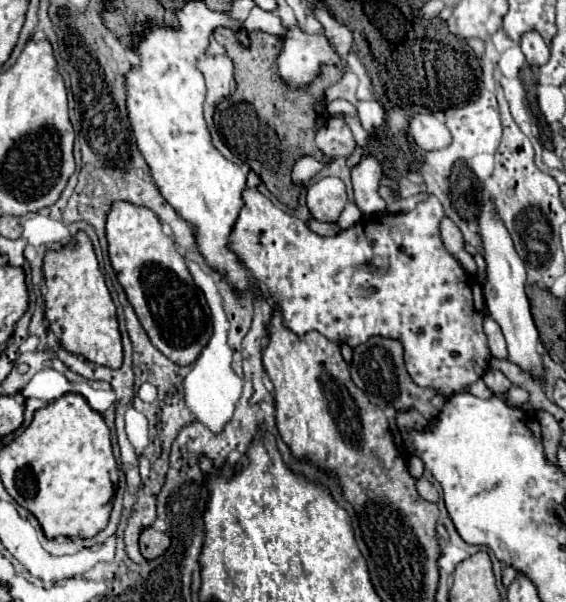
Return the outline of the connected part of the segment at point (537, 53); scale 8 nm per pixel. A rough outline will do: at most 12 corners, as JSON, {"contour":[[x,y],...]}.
{"contour":[[538,32],[522,34],[520,46],[530,64],[542,66],[550,48]]}

